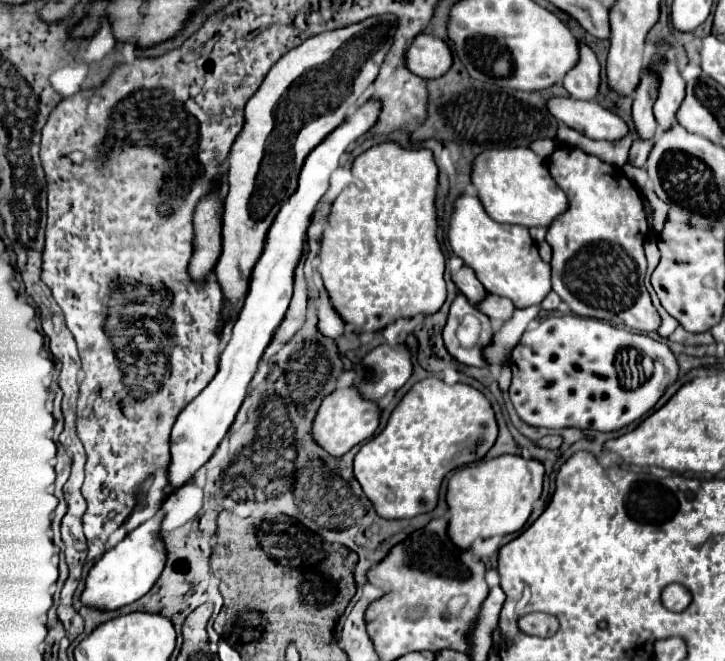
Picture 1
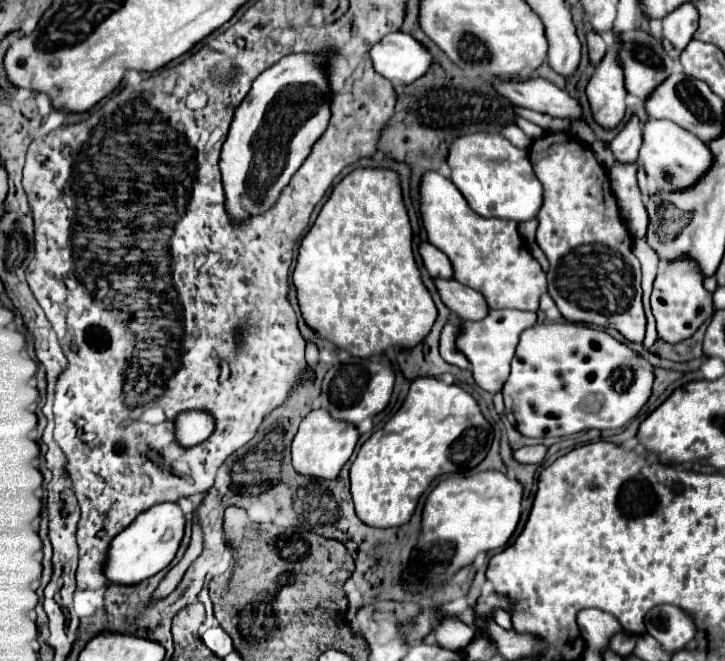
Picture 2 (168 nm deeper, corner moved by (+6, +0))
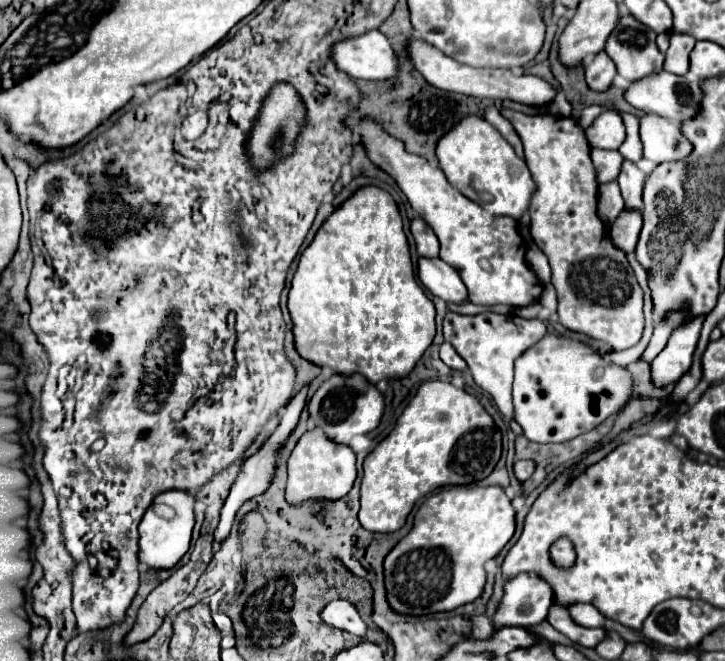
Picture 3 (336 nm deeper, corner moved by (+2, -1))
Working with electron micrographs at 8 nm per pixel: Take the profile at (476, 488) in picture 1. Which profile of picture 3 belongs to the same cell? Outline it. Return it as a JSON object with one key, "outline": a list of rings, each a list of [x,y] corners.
{"outline":[[[448,486],[428,496],[414,514],[412,530],[384,558],[384,584],[390,608],[406,616],[450,612],[484,592],[484,564],[514,534],[514,510],[498,486]]]}

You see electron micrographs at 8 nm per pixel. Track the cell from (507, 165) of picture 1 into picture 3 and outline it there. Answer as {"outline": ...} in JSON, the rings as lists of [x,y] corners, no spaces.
{"outline":[[[474,114],[462,116],[462,120],[438,140],[436,156],[446,180],[466,198],[480,204],[486,212],[518,220],[528,210],[530,196],[534,192],[528,166],[484,118]]]}

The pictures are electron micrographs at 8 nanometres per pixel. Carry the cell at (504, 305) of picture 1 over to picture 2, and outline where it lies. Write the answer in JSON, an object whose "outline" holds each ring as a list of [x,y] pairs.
{"outline":[[[434,279],[442,301],[462,319],[466,321],[480,321],[488,315],[490,307],[484,299],[482,293],[458,283],[458,281],[442,281],[442,279]]]}

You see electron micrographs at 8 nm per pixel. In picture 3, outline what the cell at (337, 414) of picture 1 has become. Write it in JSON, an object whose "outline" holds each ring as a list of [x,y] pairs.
{"outline":[[[320,428],[306,432],[290,460],[288,460],[288,486],[286,486],[286,502],[290,506],[302,506],[306,500],[340,500],[344,498],[354,482],[356,482],[356,454],[342,444],[330,444],[326,434]]]}

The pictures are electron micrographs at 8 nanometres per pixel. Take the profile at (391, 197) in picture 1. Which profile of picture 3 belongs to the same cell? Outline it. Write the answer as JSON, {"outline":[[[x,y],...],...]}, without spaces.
{"outline":[[[376,186],[360,188],[338,210],[334,210],[334,214],[322,224],[322,228],[316,232],[312,244],[300,256],[300,264],[298,264],[298,270],[294,272],[292,288],[288,292],[288,310],[290,310],[290,316],[292,316],[294,348],[310,364],[316,364],[320,368],[326,366],[334,374],[342,374],[342,376],[362,374],[370,384],[378,384],[384,378],[386,380],[390,380],[390,378],[404,378],[404,376],[408,376],[412,372],[416,362],[422,358],[422,354],[426,352],[426,348],[434,340],[434,334],[436,334],[436,322],[434,322],[436,310],[434,310],[434,304],[430,302],[430,298],[424,294],[424,290],[416,284],[416,278],[414,278],[414,272],[412,272],[412,260],[410,260],[410,250],[408,250],[406,234],[402,230],[402,218],[400,218],[396,202],[392,200],[392,196],[388,192],[384,192],[384,190],[376,188]]]}

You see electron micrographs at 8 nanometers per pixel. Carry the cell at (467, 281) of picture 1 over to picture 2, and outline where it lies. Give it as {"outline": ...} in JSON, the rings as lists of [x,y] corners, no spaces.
{"outline":[[[420,243],[420,255],[424,259],[428,273],[434,279],[452,279],[454,277],[454,269],[452,269],[450,259],[440,249],[436,249],[434,245]]]}

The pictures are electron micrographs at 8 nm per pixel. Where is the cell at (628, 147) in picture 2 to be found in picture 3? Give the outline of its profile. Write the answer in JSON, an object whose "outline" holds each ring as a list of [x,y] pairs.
{"outline":[[[630,160],[624,162],[618,184],[624,196],[624,208],[628,210],[640,210],[642,208],[642,186],[644,186],[646,174]]]}

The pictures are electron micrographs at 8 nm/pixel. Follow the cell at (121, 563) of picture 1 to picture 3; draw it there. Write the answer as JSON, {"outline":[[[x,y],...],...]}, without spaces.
{"outline":[[[166,490],[154,498],[150,508],[142,518],[140,528],[140,562],[146,562],[150,568],[172,568],[190,548],[192,528],[194,528],[194,492],[190,490]]]}

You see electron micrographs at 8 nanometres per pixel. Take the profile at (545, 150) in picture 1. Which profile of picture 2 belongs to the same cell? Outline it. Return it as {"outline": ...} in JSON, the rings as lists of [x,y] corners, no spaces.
{"outline":[[[506,125],[504,129],[502,129],[502,135],[510,141],[510,143],[514,143],[516,147],[520,147],[520,149],[528,149],[530,147],[530,139],[522,133],[522,129],[518,129],[516,125]]]}

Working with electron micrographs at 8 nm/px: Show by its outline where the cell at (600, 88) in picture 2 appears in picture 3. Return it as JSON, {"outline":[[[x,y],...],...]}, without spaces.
{"outline":[[[610,108],[586,128],[586,136],[592,148],[618,150],[626,138],[626,128],[620,114],[614,108]]]}

